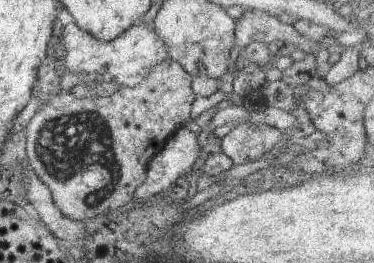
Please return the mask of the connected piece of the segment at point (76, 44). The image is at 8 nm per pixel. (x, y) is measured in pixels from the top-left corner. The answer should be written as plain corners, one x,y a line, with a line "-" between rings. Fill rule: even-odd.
143,19
108,42
99,41
78,28
74,22
63,27
61,39
66,50
66,58
62,61
64,70
99,74
102,80
109,83
118,82
122,87
139,85
158,63
170,58
169,46
165,40
158,36
152,23
146,24

